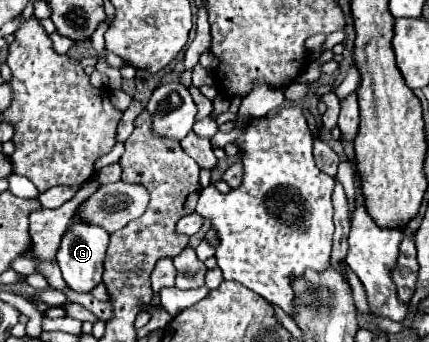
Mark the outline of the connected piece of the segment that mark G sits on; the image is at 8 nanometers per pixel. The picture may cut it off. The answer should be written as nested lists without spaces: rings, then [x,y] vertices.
[[[75,224],[73,230],[69,230],[63,240],[61,248],[57,250],[57,264],[63,272],[63,280],[67,286],[75,292],[91,292],[97,284],[101,284],[101,274],[103,274],[103,258],[105,250],[109,246],[109,234],[93,224]]]

